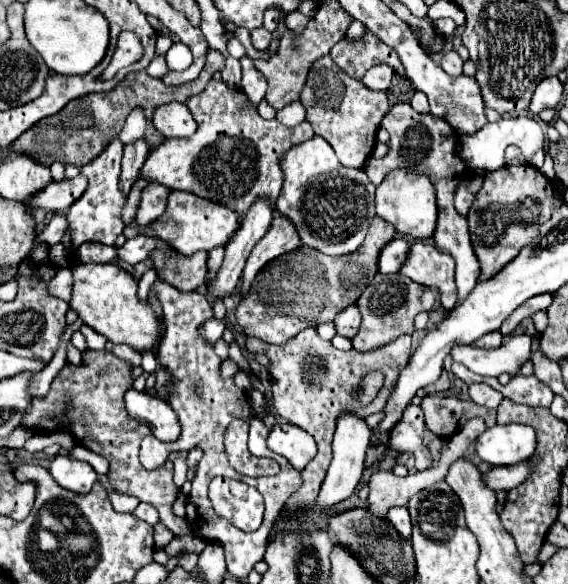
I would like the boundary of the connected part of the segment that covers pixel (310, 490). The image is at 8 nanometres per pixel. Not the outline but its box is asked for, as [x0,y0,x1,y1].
[246,326,410,518]

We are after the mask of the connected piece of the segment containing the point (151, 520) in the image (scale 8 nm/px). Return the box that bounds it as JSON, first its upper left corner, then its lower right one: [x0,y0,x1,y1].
[134,504,160,524]

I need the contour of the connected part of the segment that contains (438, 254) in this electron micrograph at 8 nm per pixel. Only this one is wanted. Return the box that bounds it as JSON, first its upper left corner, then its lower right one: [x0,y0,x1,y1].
[400,240,458,310]

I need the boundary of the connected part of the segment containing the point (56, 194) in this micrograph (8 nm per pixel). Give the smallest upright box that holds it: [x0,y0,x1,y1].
[32,174,88,214]

